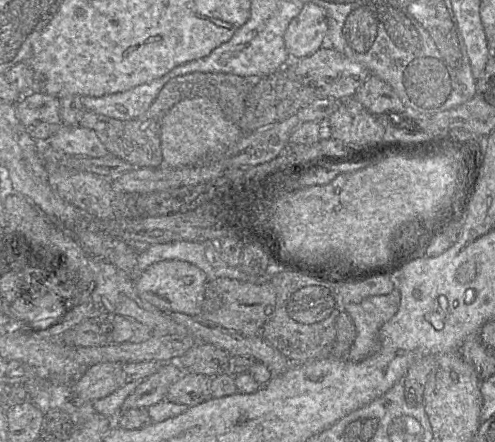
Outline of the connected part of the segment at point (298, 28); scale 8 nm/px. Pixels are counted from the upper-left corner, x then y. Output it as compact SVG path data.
M304 3L284 34L284 43L290 59L309 56L322 47L327 34L325 11L314 3Z

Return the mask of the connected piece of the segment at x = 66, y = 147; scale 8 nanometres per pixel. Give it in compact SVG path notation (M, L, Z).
M61 125L50 137L53 148L66 154L100 158L109 151L92 129L78 126Z

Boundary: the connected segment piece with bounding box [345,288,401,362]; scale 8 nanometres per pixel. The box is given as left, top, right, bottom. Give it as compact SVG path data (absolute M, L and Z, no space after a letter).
M395 288L386 295L365 298L359 303L345 304L345 311L355 324L357 336L348 360L359 362L378 349L378 334L381 327L398 311L400 291Z

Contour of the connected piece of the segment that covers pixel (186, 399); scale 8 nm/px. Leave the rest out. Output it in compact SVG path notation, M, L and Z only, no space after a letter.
M186 372L169 387L164 399L192 407L210 398L211 378L200 373Z

